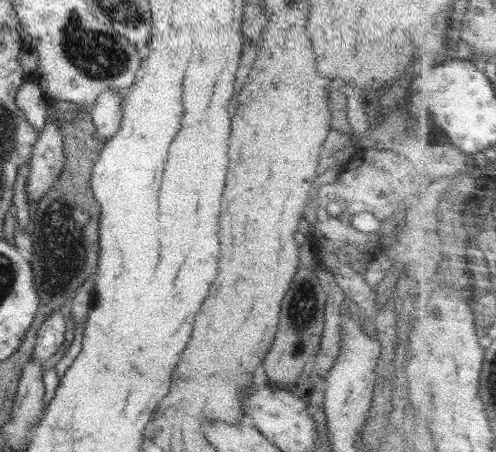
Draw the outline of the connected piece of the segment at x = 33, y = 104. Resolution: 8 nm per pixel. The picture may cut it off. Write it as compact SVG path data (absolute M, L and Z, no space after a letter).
M26 78L16 93L16 105L24 111L28 122L40 134L47 121L47 107L44 101L44 91L38 83Z

